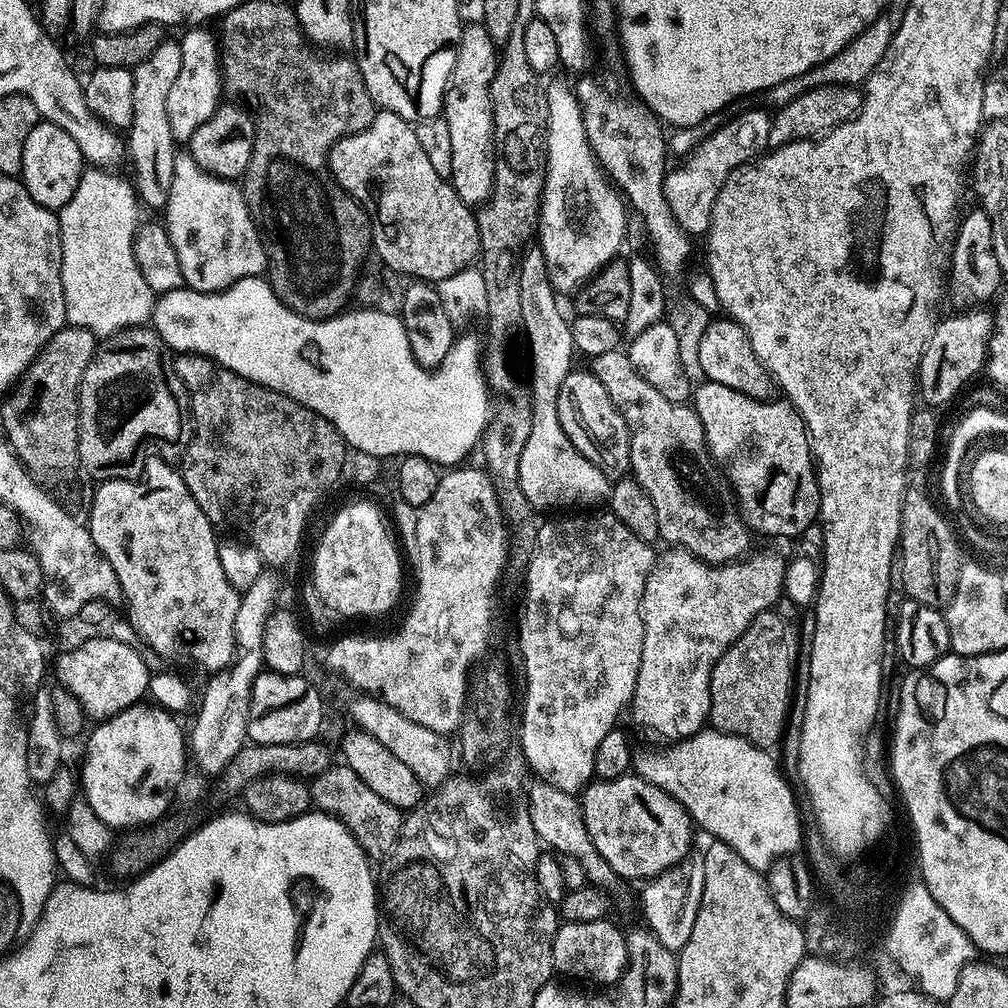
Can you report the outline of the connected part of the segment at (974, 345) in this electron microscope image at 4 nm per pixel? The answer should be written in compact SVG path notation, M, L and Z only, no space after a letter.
M970 310L961 314L952 315L956 316L948 316L945 318L945 320L943 317L943 319L937 323L936 327L932 330L932 337L928 340L928 345L924 347L924 352L920 355L920 367L918 369L918 396L919 399L924 399L925 402L928 403L925 405L928 406L936 406L932 404L948 404L952 399L955 398L956 395L959 397L961 393L963 393L965 389L967 389L969 385L973 383L971 380L974 379L979 372L981 375L982 369L985 367L986 361L988 359L988 339L992 336L992 326L994 323L993 317L989 315L989 313L987 316L987 314L984 313L984 310Z

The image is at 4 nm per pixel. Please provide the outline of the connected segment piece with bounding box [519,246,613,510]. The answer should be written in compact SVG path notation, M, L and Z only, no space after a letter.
M538 246L529 247L521 259L520 277L522 278L522 330L524 338L528 340L528 354L530 356L530 378L528 377L529 396L531 398L531 428L530 436L526 440L526 447L522 450L519 462L519 481L522 492L529 499L532 508L568 508L564 510L586 510L588 506L596 506L609 501L613 483L602 474L598 466L594 466L588 459L578 454L577 448L570 438L567 438L562 424L558 422L558 393L572 371L572 356L575 355L573 346L573 332L568 318L564 318L556 298L557 291L552 279L550 266L545 262L544 252Z

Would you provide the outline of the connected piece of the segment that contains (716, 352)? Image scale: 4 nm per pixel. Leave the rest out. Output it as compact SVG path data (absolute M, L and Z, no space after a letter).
M731 318L723 319L709 319L698 345L698 362L705 370L706 381L713 380L722 386L730 386L730 390L738 390L738 394L746 394L746 398L751 400L771 402L777 399L776 380L764 369L758 354L754 354L754 346L750 346L750 338L744 327Z

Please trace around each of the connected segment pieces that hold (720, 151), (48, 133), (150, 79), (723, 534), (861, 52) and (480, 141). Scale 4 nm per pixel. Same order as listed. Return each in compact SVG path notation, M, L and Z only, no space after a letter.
M752 108L733 120L728 120L709 140L704 141L698 148L696 156L688 168L676 168L667 173L664 178L664 197L678 226L689 237L703 237L712 224L712 207L716 201L718 190L726 182L728 175L735 168L749 164L768 148L772 116L767 111L759 112Z
M40 120L34 130L26 138L26 150L22 150L22 170L20 176L24 189L38 202L38 206L46 206L59 210L74 198L74 190L78 190L78 182L86 170L86 161L82 150L78 150L78 142L62 130L62 126L54 126L48 120Z
M172 38L150 54L146 62L132 69L134 78L134 118L126 129L126 152L132 156L136 170L134 187L141 205L163 209L168 202L170 182L174 178L174 158L178 155L178 142L170 134L170 117L166 114L166 97L170 95L170 86L178 78L178 69L182 66L182 50L179 43Z
M627 351L598 354L591 357L590 364L592 376L602 382L606 394L610 394L610 402L614 402L628 427L630 472L642 490L650 494L650 502L654 502L660 540L668 543L665 545L684 549L707 564L730 564L741 559L749 551L750 529L731 503L723 504L716 497L704 473L704 463L709 463L710 457L695 407L662 398L662 394L638 374Z
M888 14L877 16L874 22L870 22L865 28L860 29L860 33L838 54L834 54L829 60L824 61L817 68L812 68L806 74L796 76L786 82L778 82L778 86L774 86L763 93L762 100L769 104L769 106L767 105L769 109L775 110L794 102L796 96L800 96L804 92L809 92L810 89L823 84L863 85L874 70L874 66L878 66L878 62L882 62L882 58L892 41L893 31L894 20L891 20Z
M476 22L463 29L456 46L454 70L444 91L442 115L450 130L450 183L458 198L469 206L487 201L492 192L496 158L492 147L492 83L496 73L498 45L492 41L483 23Z

